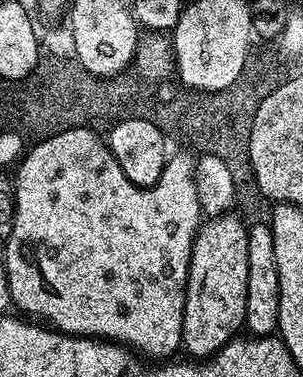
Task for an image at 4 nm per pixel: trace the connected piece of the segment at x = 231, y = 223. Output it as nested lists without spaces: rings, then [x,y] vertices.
[[[231,216],[210,218],[195,234],[195,242],[191,244],[182,348],[188,349],[191,352],[188,354],[195,359],[211,358],[245,325],[245,282],[249,280],[247,225],[238,216]]]

